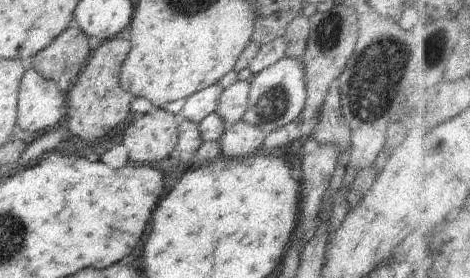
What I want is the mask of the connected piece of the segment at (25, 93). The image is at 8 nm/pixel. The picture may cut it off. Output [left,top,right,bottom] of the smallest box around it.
[17,66,66,133]

